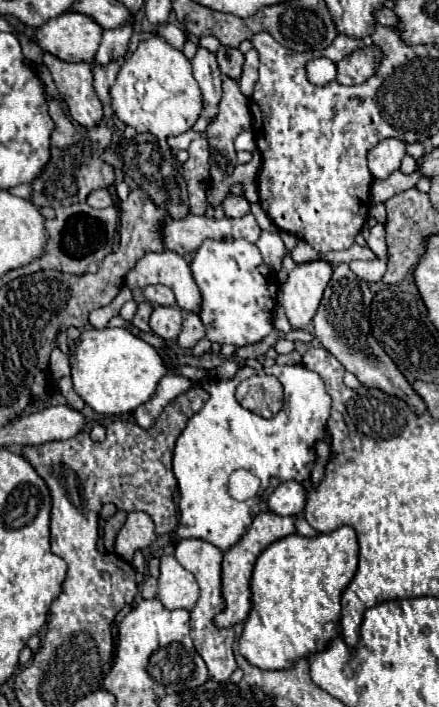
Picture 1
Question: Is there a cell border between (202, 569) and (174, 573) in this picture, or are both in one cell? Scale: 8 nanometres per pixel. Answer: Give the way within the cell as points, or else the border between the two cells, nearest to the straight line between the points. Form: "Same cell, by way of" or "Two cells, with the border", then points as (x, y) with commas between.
Two cells, with the border (172, 552), (177, 561), (195, 576), (200, 589), (199, 600), (190, 612)

